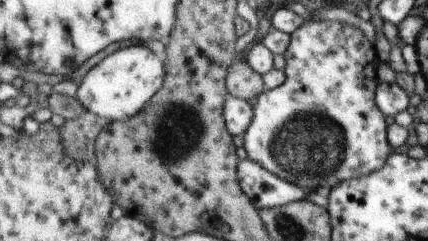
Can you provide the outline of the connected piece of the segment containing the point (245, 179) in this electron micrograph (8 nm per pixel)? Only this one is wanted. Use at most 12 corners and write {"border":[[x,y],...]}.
{"border":[[250,158],[239,183],[259,210],[284,207],[318,191],[281,179]]}

